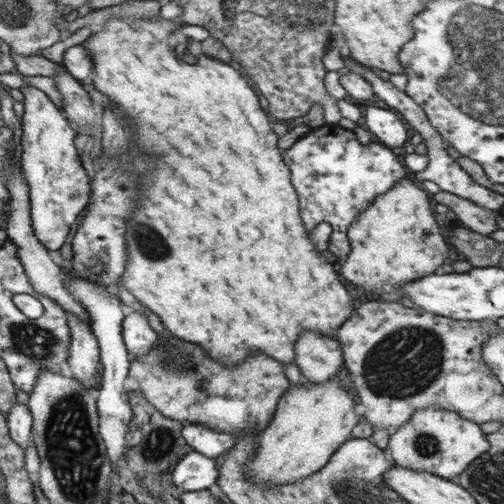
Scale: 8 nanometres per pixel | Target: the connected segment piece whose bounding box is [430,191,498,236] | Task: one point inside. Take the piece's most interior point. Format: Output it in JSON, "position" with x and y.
{"position":[482,220]}

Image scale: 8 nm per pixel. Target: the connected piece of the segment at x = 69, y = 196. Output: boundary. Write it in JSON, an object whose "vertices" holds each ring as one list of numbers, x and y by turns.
{"vertices":[[30,84,22,85,19,90,24,95,25,112,21,118,20,165,29,188,32,228,39,241,50,252,57,254,66,242,70,226,88,205,91,186,74,145,77,131,63,109,56,107,46,93]]}

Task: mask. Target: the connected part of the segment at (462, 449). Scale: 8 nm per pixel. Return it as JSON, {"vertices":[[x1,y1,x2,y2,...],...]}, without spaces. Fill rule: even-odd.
{"vertices":[[418,410,409,420,389,436,392,458,398,466,454,481,470,463,490,448,486,435,477,423,450,410]]}

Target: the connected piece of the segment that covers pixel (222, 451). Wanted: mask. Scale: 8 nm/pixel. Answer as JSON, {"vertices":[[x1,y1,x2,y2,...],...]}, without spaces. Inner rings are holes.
{"vertices":[[185,422,181,436,192,450,212,457,214,460,225,456,236,444,231,434,226,434,225,431,210,430,209,427,202,426,202,424]]}

